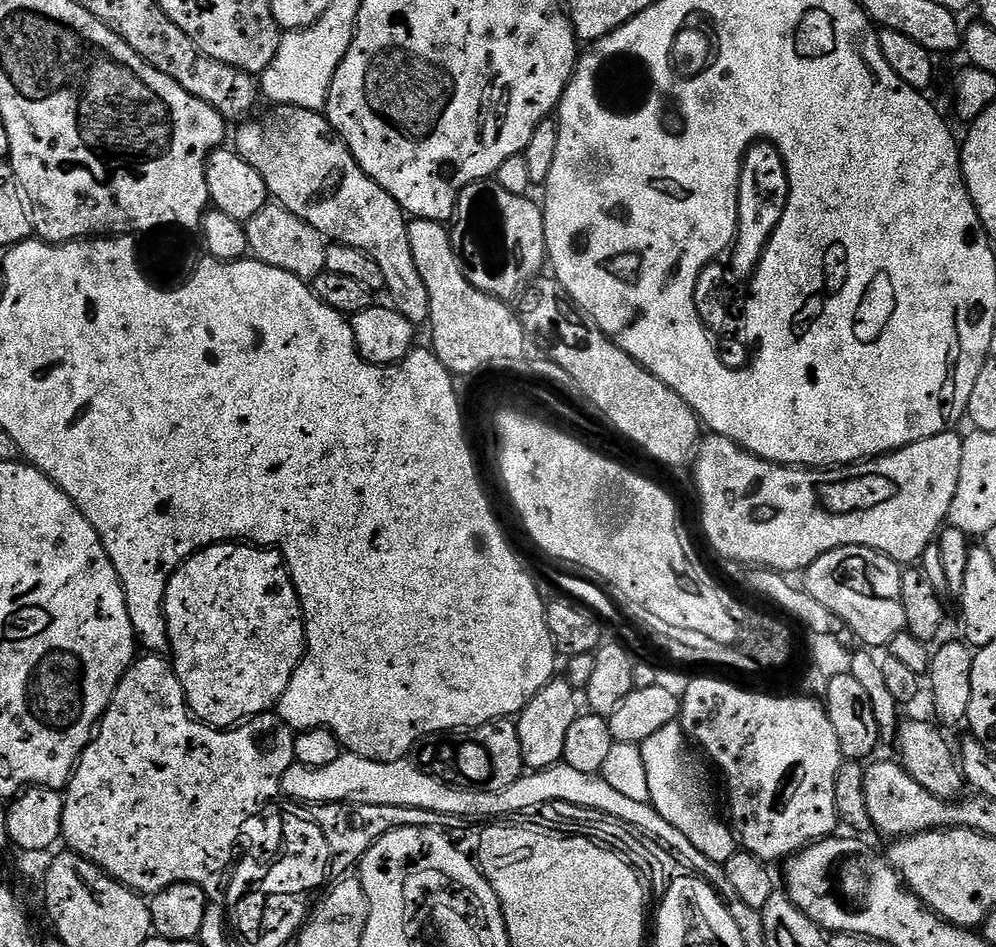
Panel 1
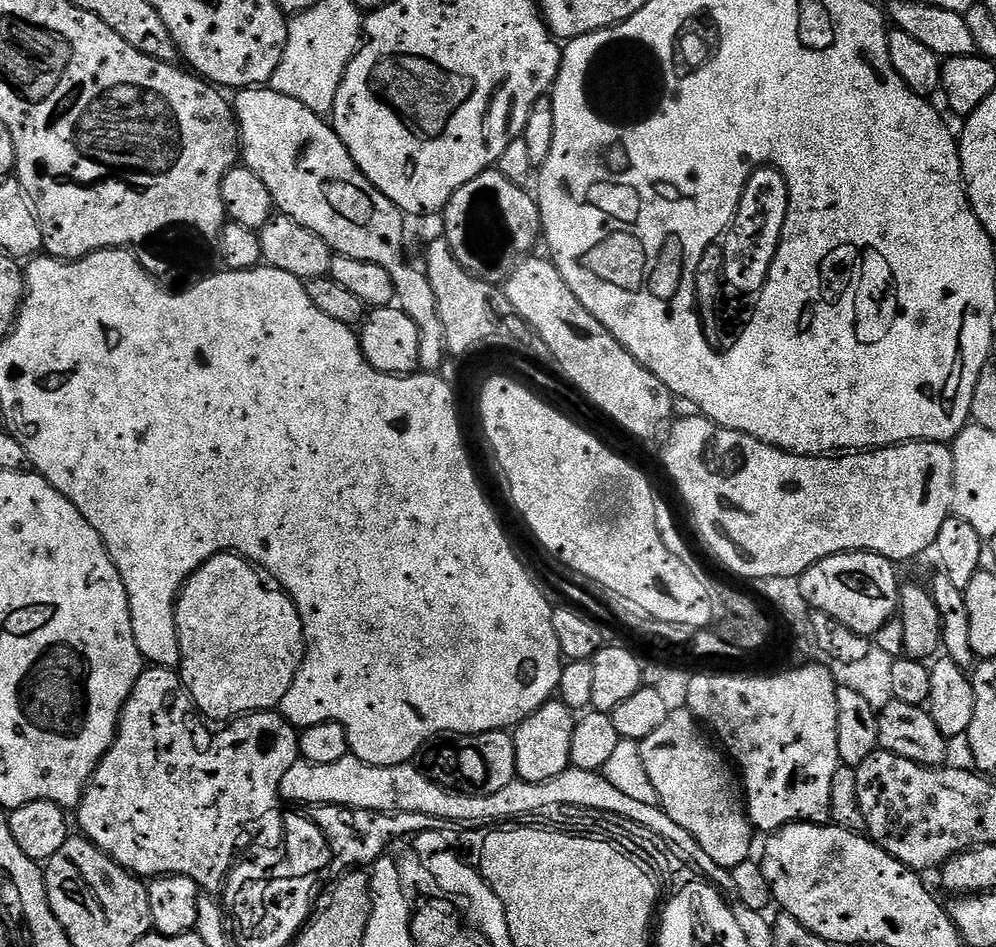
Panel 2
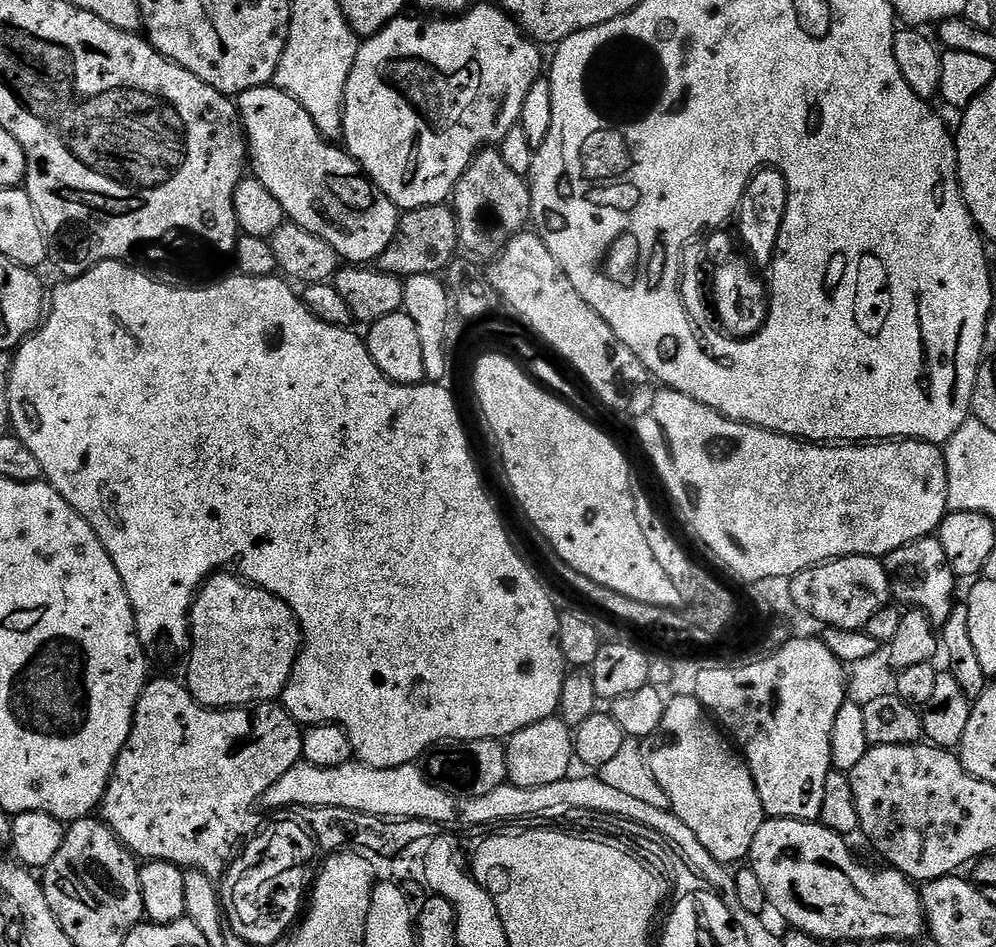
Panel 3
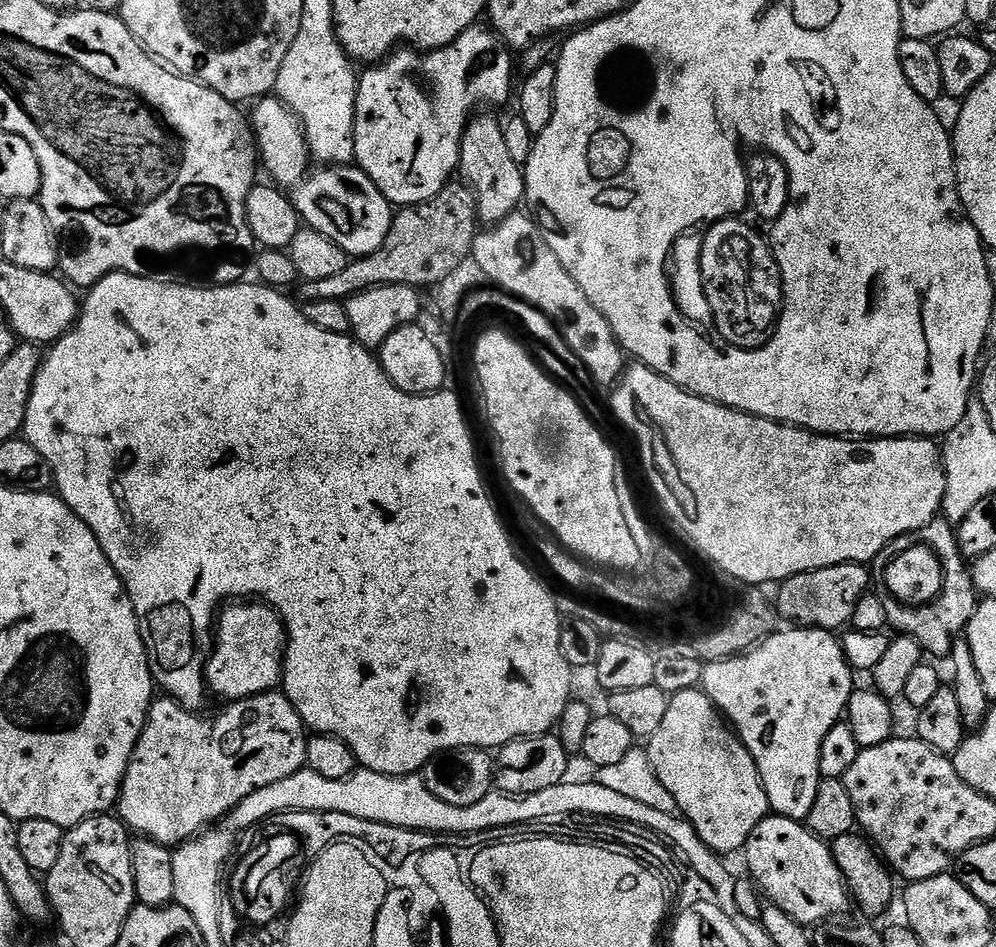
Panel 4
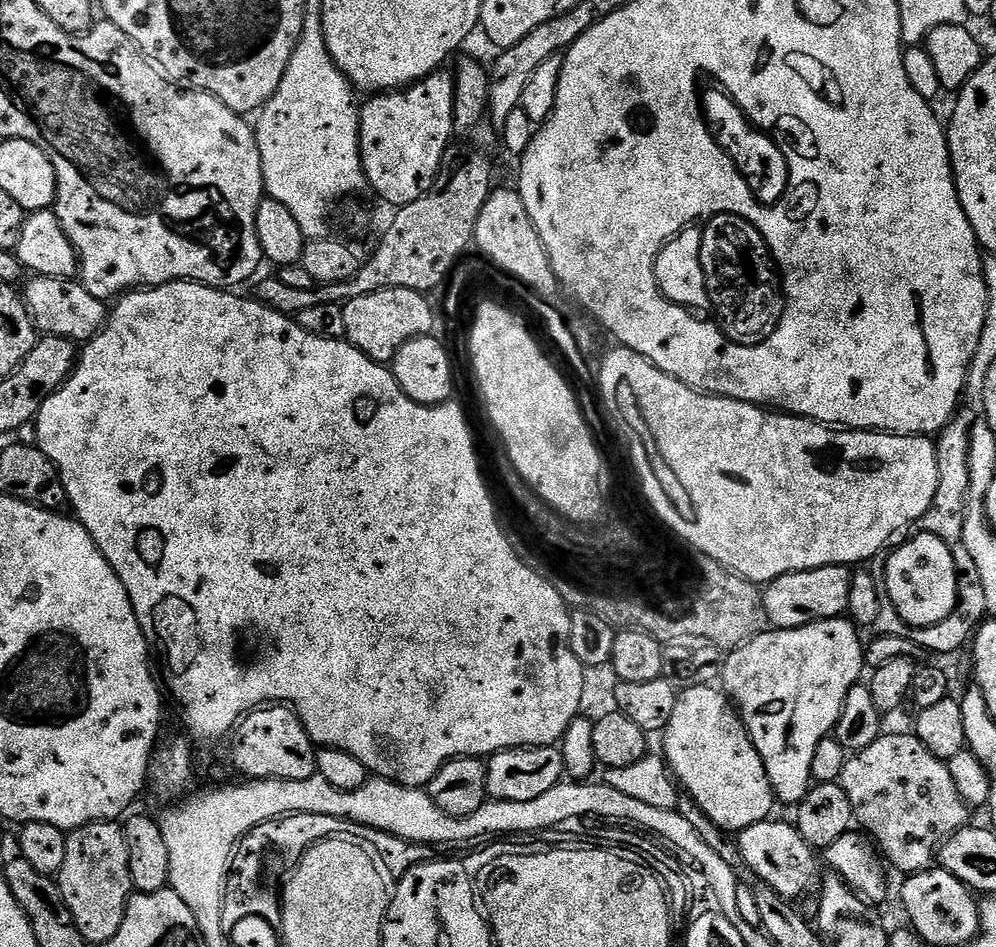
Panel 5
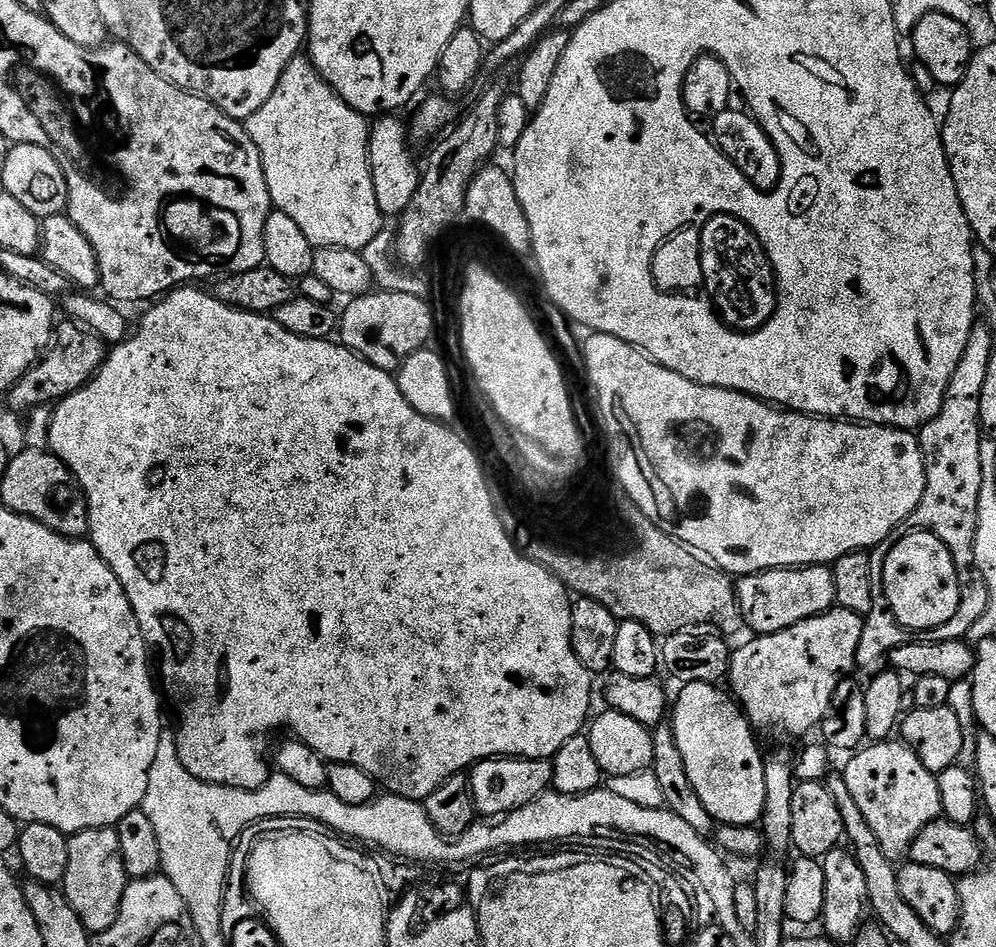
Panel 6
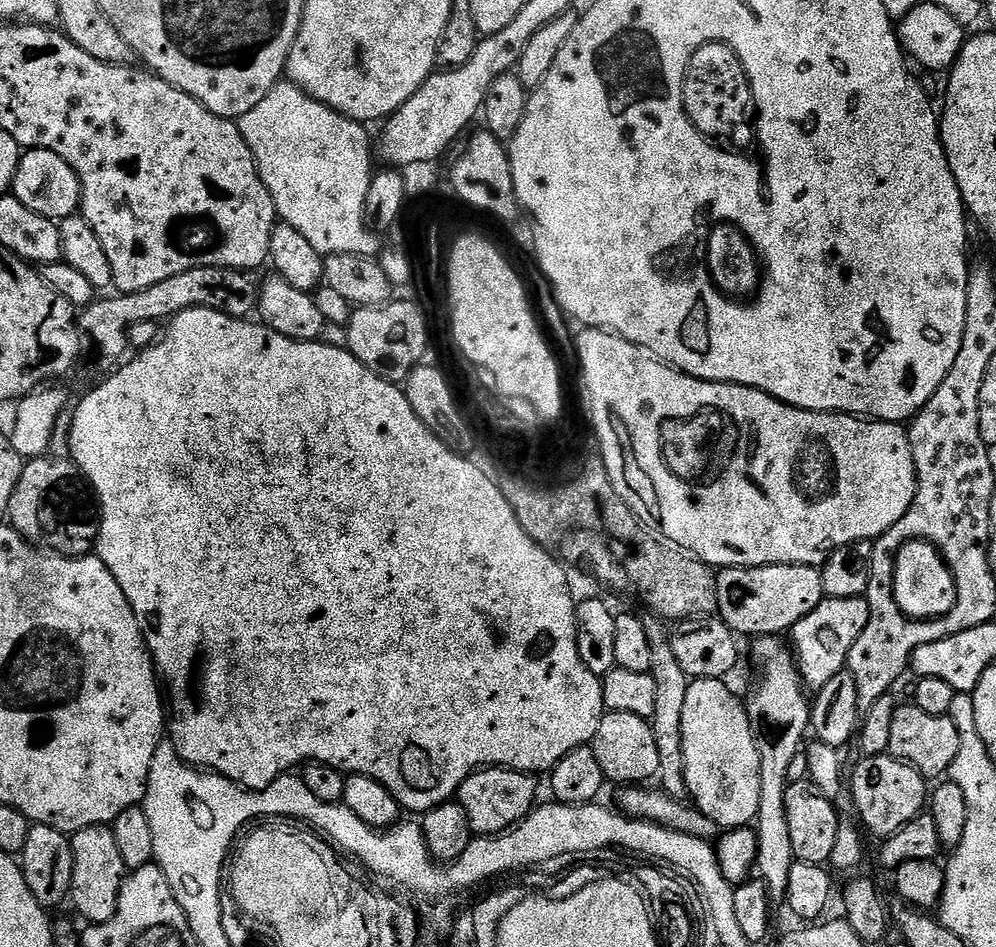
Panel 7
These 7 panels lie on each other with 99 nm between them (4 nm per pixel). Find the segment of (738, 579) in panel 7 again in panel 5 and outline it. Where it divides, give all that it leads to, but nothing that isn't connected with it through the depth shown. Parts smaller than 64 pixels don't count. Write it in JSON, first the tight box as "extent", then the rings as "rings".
{"extent":[762,564,852,629],"rings":[[[835,564],[805,572],[791,572],[772,580],[762,592],[762,611],[765,621],[773,629],[797,628],[819,620],[834,620],[848,611],[848,598],[852,572],[847,567]]]}

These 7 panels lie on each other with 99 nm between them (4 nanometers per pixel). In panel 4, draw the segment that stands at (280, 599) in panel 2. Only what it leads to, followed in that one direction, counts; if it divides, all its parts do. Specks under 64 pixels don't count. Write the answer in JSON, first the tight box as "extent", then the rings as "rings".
{"extent":[204,603,288,702],"rings":[[[229,603],[214,624],[214,643],[204,666],[207,691],[221,696],[224,702],[235,702],[279,689],[284,679],[287,649],[288,632],[280,615],[269,604]]]}

